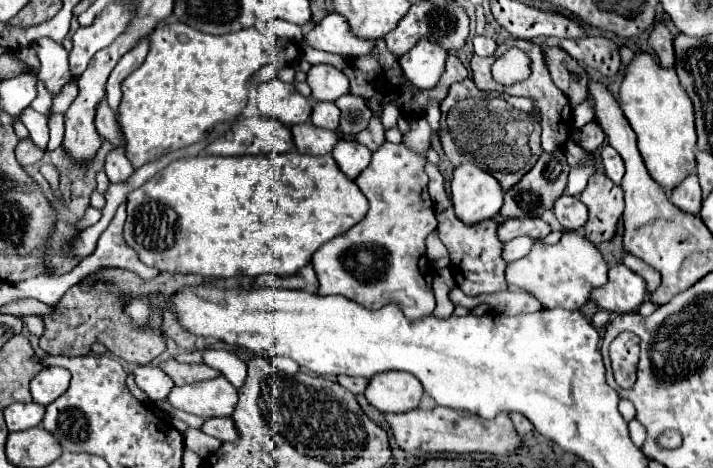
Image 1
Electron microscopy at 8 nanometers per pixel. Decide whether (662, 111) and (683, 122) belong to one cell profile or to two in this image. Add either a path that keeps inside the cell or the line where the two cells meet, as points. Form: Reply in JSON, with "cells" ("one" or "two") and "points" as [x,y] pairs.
{"cells":"one","points":[[673,115]]}

